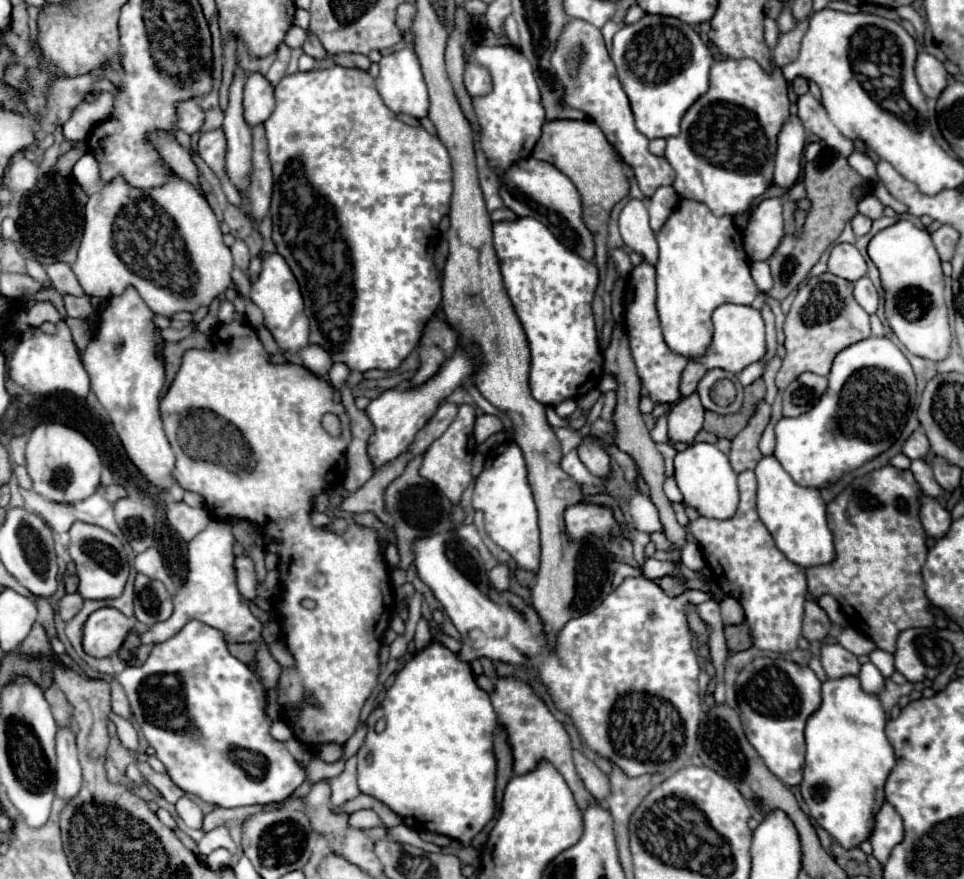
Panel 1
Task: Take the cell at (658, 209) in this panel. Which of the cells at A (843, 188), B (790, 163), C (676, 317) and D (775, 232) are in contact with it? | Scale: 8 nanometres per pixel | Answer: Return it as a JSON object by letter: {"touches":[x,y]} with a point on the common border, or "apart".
{"A":"apart","B":"apart","C":{"touches":[669,216]},"D":"apart"}

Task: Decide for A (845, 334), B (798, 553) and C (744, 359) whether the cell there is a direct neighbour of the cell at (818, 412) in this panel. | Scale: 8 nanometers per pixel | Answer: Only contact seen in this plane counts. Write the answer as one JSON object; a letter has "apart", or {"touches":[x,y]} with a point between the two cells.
{"A":{"touches":[845,348]},"B":{"touches":[791,476]},"C":"apart"}

